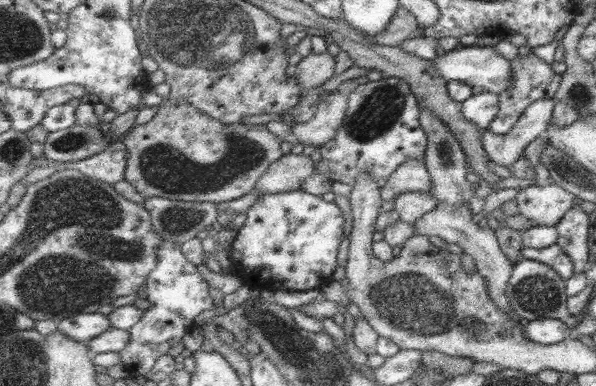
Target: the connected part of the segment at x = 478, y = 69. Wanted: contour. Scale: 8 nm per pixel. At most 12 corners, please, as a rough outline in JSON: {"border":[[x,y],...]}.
{"border":[[460,46],[431,62],[439,76],[496,95],[512,84],[493,47]]}

